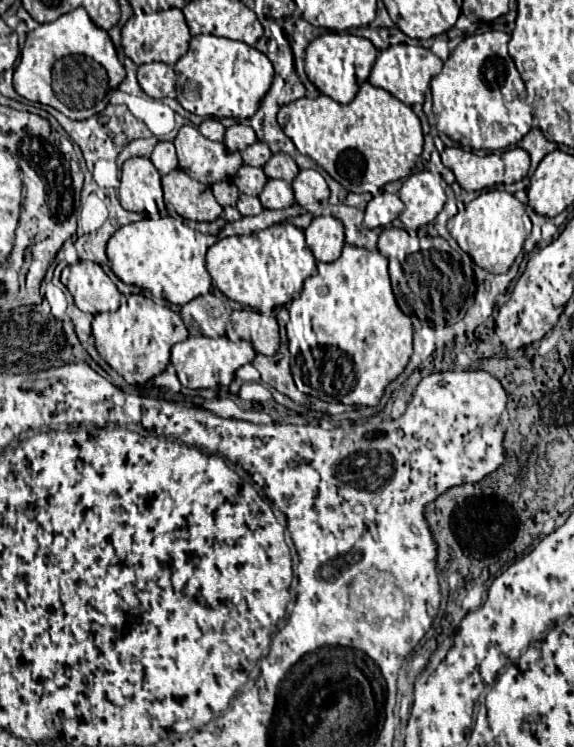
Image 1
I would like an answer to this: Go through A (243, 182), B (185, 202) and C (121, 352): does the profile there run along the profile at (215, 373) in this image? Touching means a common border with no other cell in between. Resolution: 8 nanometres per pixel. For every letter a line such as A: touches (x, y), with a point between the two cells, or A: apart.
A: apart
B: apart
C: touches (174, 345)

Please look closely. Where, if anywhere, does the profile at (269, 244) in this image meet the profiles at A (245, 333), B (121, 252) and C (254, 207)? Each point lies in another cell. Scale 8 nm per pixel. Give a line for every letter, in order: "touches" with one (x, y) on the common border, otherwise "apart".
A: touches (259, 311)
B: touches (228, 237)
C: apart

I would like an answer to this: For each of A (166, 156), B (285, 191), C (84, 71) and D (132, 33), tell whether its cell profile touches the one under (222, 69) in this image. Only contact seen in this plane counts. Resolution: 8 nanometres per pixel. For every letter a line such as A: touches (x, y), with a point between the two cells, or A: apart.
A: apart
B: apart
C: apart
D: touches (185, 52)

